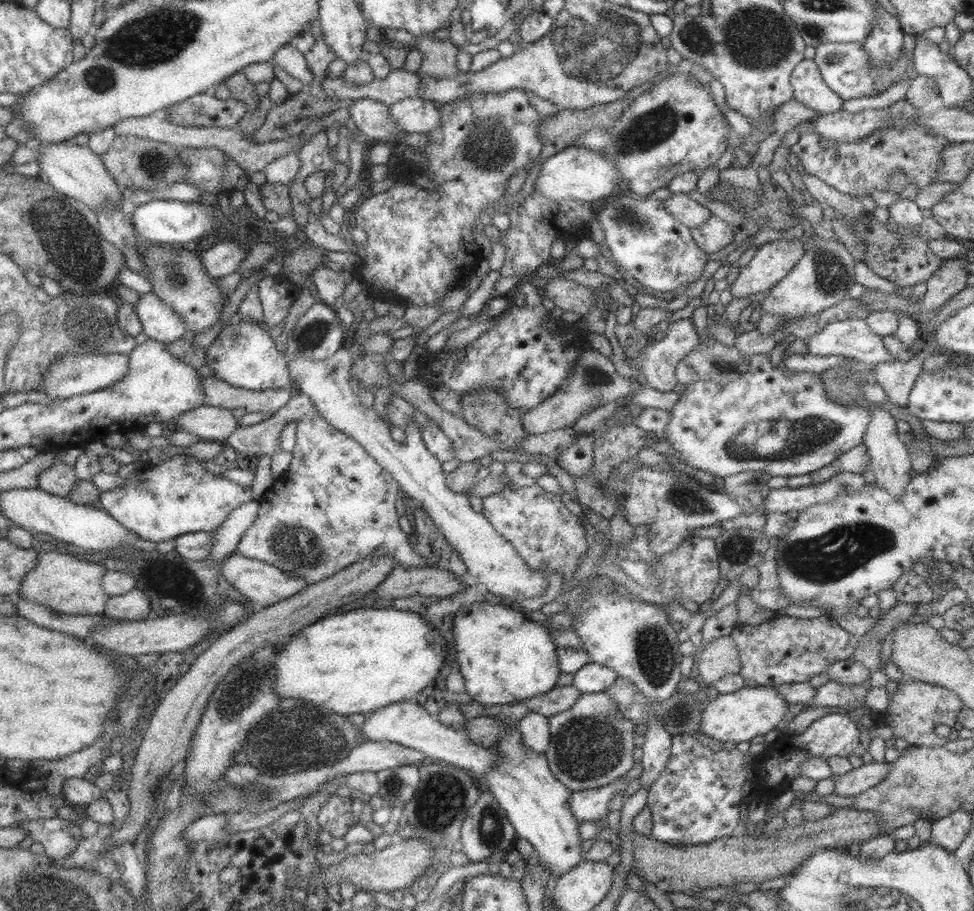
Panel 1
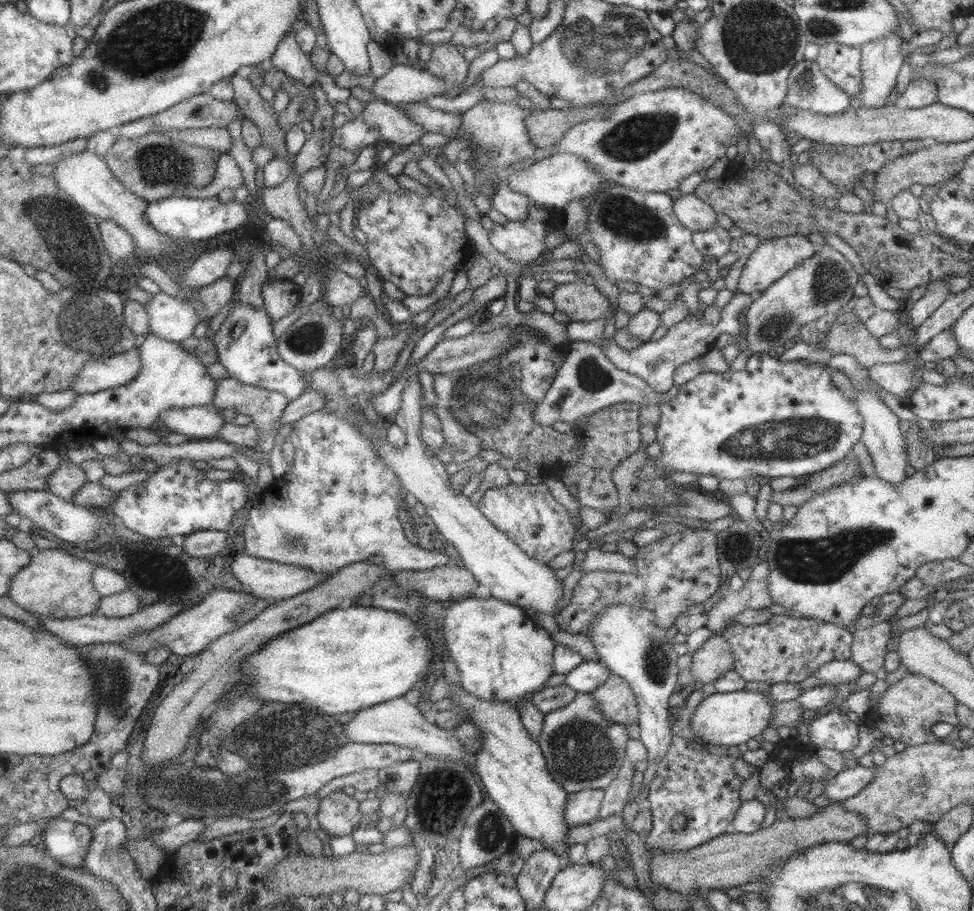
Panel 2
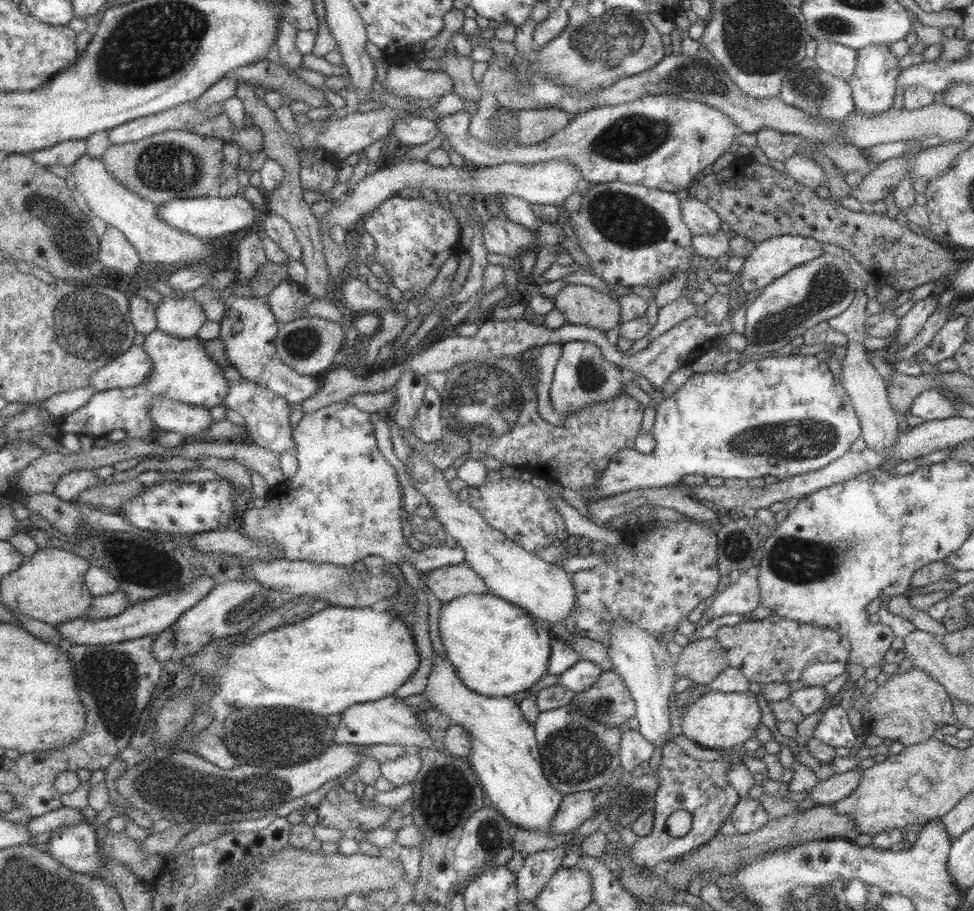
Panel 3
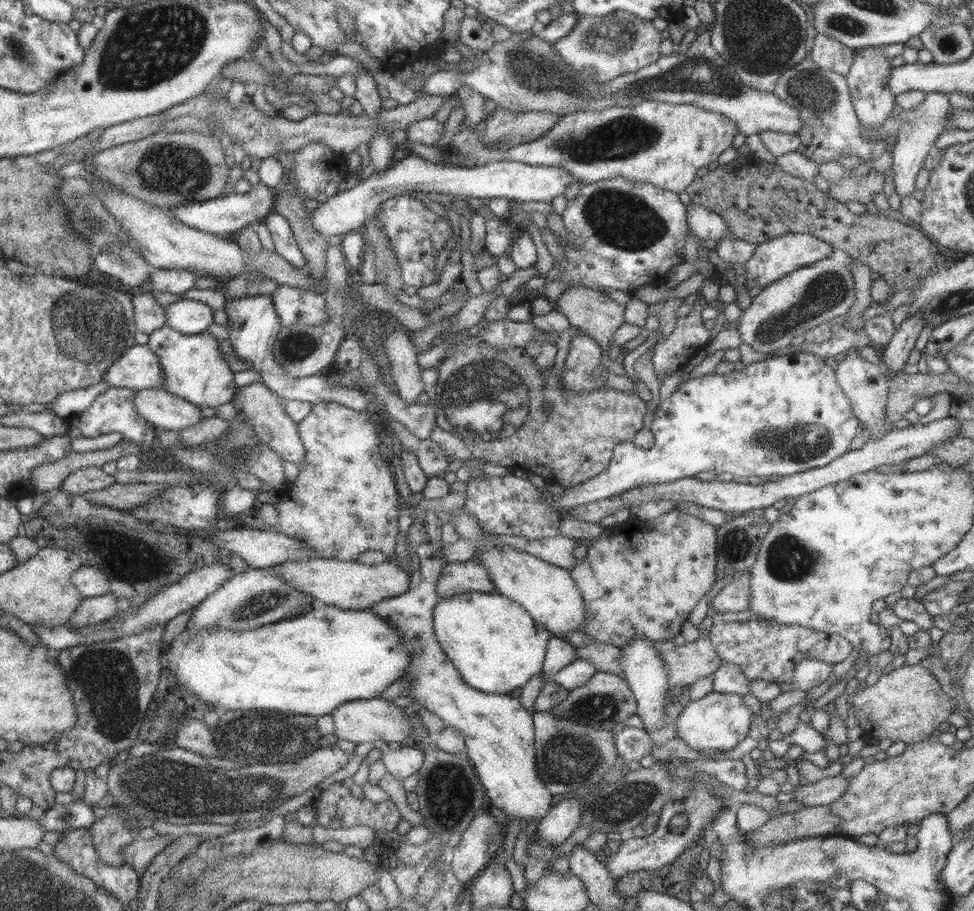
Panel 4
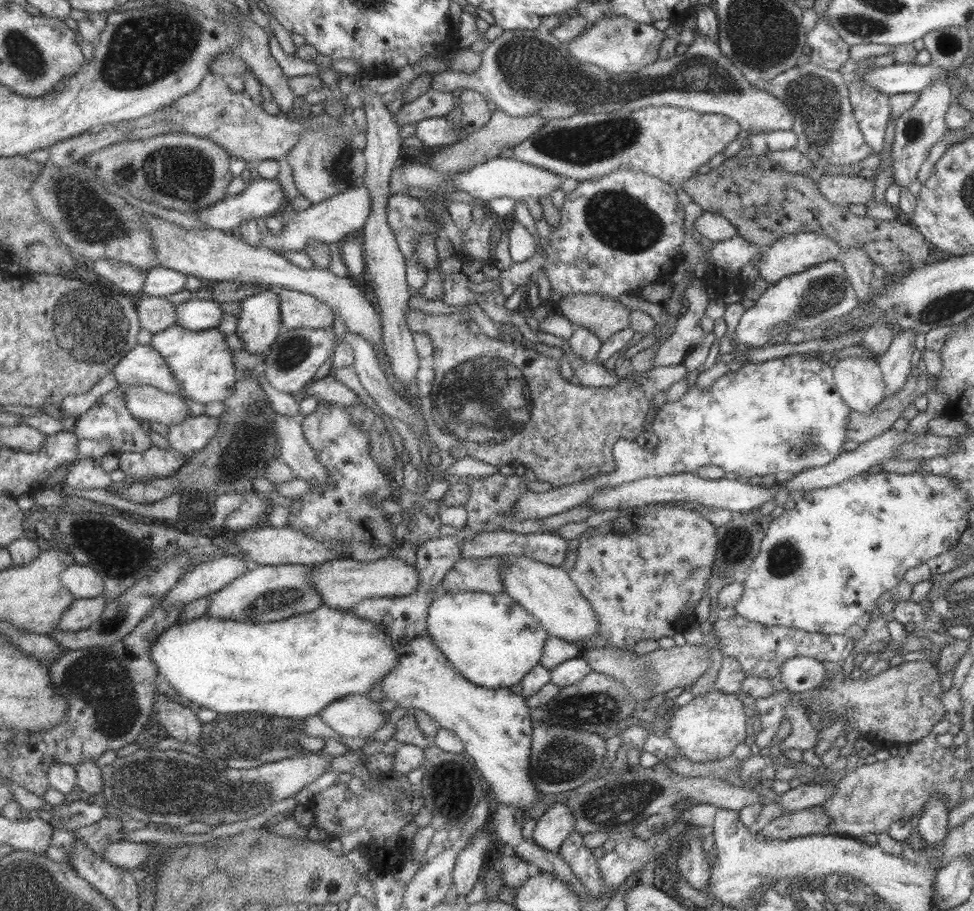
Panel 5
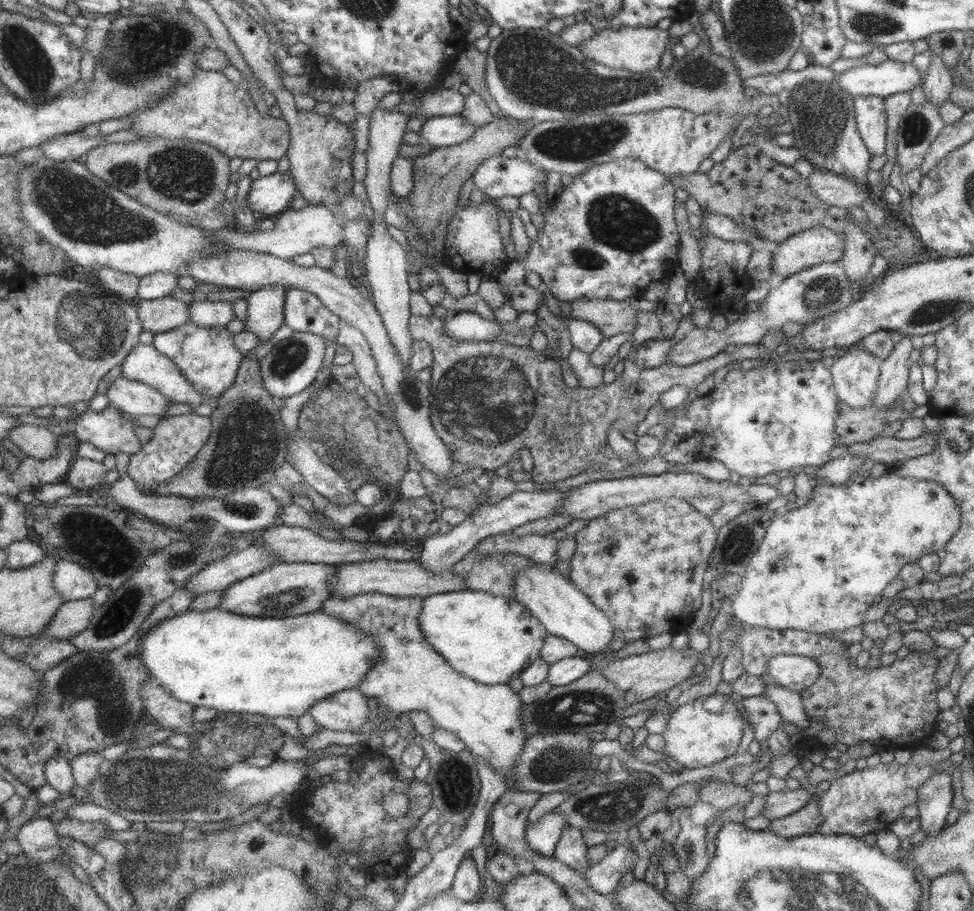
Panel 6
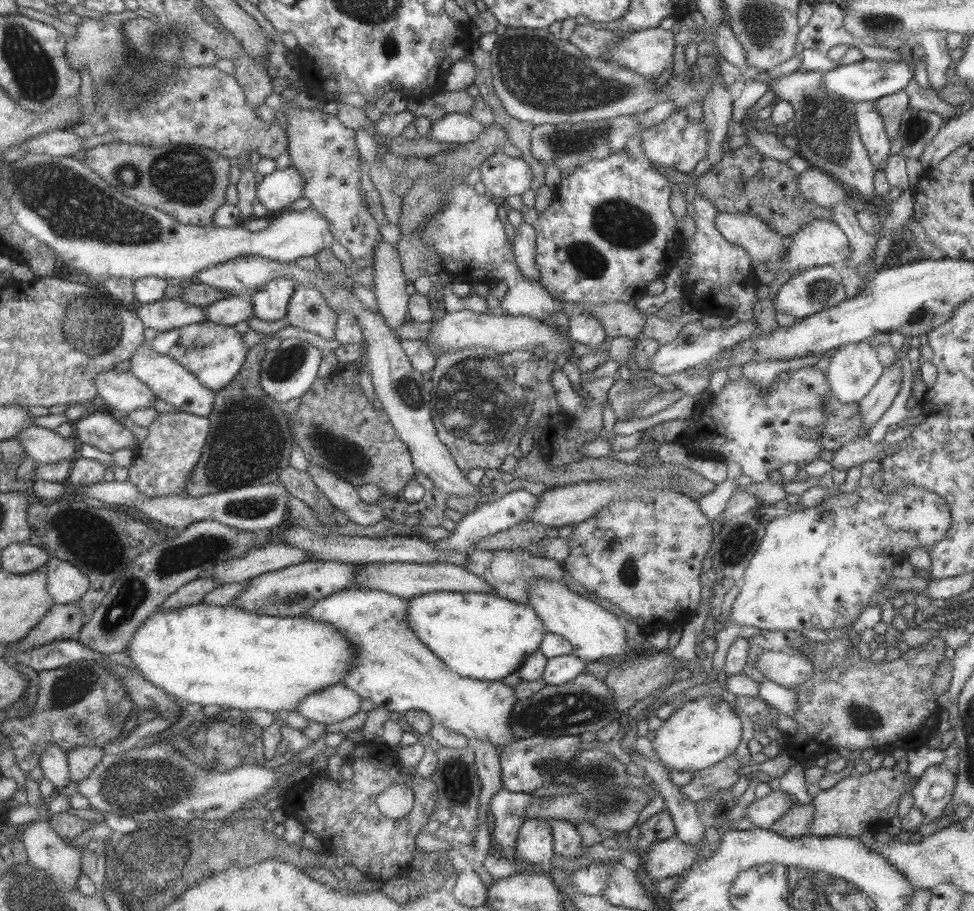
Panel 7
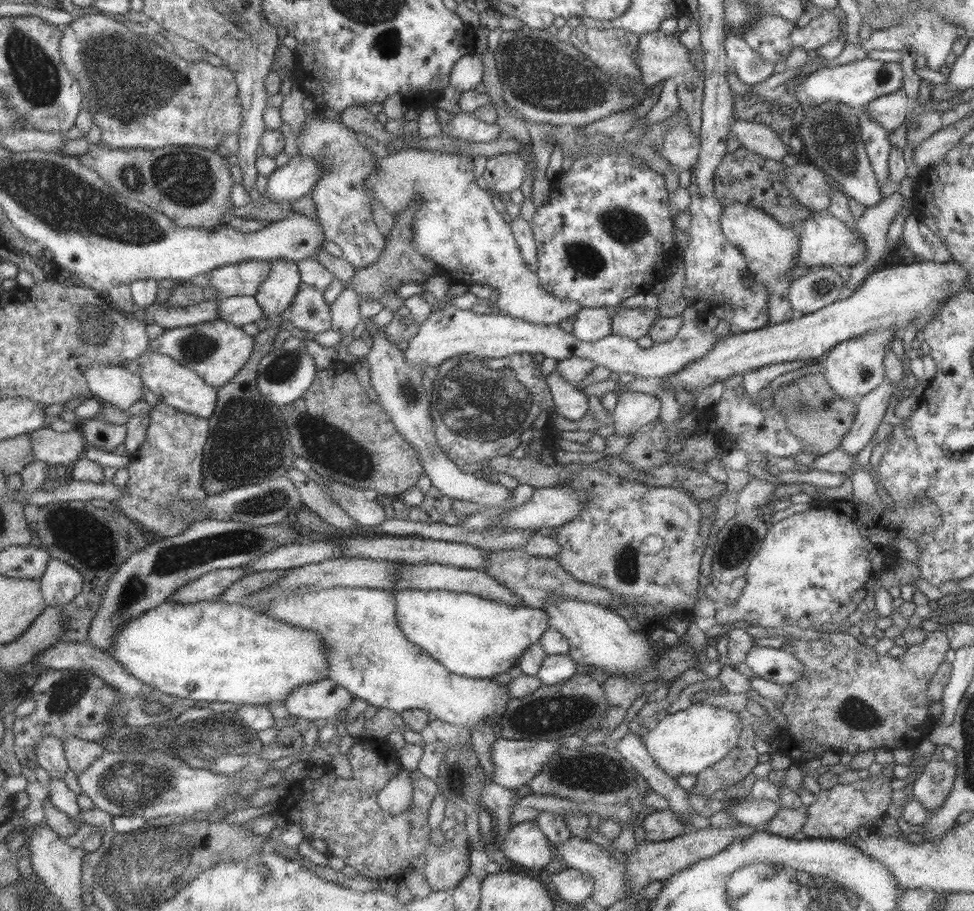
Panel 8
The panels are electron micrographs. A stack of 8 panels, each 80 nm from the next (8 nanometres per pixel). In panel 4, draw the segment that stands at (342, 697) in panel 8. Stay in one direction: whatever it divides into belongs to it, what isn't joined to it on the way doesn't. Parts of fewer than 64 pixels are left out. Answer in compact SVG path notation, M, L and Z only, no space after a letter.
M380 697L345 702L345 704L339 705L329 716L333 720L333 732L322 736L320 740L322 745L327 747L335 745L336 740L348 740L355 744L383 740L387 744L399 742L404 745L405 738L408 738L412 732L408 716L401 712L401 708L394 706L387 700L382 700Z

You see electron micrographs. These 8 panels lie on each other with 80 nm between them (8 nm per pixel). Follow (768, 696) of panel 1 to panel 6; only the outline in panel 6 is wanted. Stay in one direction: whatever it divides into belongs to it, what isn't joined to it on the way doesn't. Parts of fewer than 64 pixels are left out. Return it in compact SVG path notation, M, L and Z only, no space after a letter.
M706 696L697 698L693 702L683 704L675 709L661 733L665 739L665 755L669 755L673 762L681 764L684 770L713 766L718 768L737 753L737 744L743 734L744 716L737 711L729 696L719 696L723 701L720 712L703 710Z

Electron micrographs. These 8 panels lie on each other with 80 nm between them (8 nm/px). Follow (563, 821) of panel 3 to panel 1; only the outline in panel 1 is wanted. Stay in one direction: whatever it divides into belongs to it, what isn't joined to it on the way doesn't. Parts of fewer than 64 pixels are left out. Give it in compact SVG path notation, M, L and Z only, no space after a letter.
M638 756L633 767L623 775L623 778L611 782L606 786L592 789L573 791L570 794L569 808L579 822L589 822L604 819L609 810L610 800L616 792L623 792L633 779L641 774L641 762Z

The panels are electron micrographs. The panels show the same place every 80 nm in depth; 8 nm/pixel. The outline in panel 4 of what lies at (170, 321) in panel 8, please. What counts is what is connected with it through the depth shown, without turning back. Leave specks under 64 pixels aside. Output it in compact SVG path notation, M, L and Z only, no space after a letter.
M151 294L131 296L130 302L134 309L133 318L136 330L149 334L164 324L164 309Z

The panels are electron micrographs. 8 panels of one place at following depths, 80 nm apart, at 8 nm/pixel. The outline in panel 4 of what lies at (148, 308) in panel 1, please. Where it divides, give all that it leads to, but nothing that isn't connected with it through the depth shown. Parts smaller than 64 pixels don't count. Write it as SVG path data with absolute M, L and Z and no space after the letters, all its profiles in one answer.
M181 299L164 308L164 325L181 334L199 334L212 322L212 310L197 300Z

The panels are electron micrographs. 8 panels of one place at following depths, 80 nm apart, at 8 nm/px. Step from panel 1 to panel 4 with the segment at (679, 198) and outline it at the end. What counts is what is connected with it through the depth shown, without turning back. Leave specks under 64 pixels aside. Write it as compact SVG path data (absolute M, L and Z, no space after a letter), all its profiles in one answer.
M694 203L687 206L686 210L687 227L697 238L717 241L730 237L727 223L723 221L721 216Z

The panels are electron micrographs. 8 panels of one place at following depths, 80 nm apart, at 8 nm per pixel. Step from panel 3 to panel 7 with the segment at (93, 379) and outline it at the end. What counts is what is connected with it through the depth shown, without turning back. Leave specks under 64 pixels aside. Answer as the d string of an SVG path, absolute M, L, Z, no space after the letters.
M149 342L141 343L131 353L128 360L128 373L147 385L159 400L175 406L181 412L196 414L200 417L206 417L211 412L214 403L214 392L201 385L194 374L191 374L170 356L155 352Z

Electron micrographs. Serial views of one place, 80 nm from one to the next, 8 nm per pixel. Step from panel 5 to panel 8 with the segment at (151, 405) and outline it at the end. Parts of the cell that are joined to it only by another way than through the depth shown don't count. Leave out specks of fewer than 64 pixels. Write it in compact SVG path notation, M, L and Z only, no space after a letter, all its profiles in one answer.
M92 362L84 370L84 377L94 398L103 405L115 406L124 412L143 396L138 373L130 372L122 365L100 366Z

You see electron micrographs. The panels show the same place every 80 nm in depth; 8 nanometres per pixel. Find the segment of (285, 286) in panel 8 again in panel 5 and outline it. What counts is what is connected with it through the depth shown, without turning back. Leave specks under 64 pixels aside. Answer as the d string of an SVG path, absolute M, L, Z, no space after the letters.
M270 288L239 301L239 308L235 336L242 340L242 350L249 354L264 356L265 363L265 355L270 344L283 329L276 289Z

